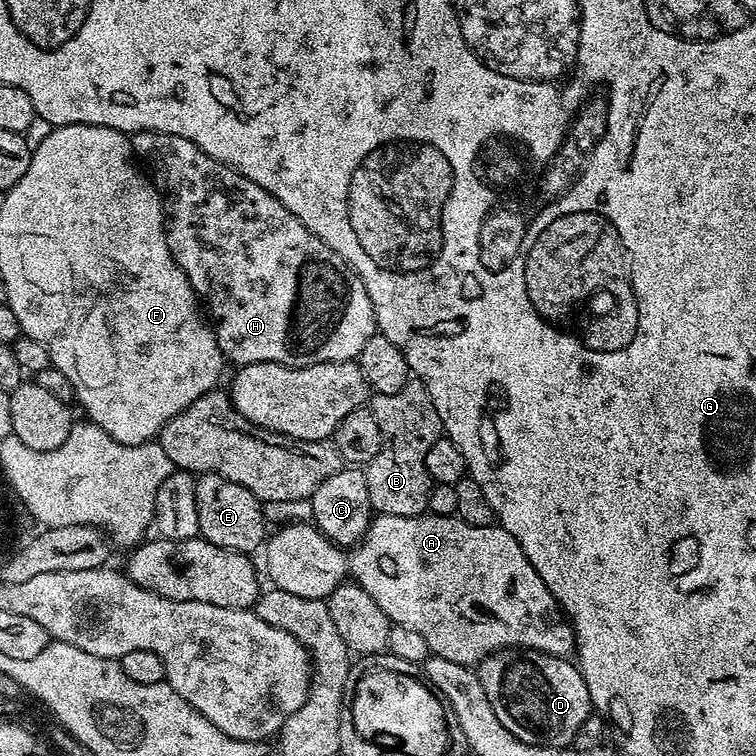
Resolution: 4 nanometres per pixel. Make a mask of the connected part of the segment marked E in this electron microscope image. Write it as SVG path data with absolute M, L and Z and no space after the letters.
M202 472L196 476L196 505L198 506L198 526L200 536L224 549L235 552L255 553L265 543L267 530L264 530L265 505L246 486L230 482L217 472Z

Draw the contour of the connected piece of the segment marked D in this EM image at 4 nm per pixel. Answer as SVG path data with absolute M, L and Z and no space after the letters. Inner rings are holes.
M499 648L479 661L478 671L498 722L527 744L569 747L578 726L593 715L590 690L586 690L580 669L571 659L529 648Z

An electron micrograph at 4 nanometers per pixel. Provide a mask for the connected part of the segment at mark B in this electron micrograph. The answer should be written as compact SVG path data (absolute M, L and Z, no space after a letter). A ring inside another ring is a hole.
M419 382L402 386L402 390L398 390L396 394L375 393L371 397L370 407L374 418L378 418L378 430L382 430L382 450L378 450L376 457L367 464L364 473L366 486L370 490L373 513L381 516L423 516L428 512L428 494L433 486L426 470L426 453L442 436L438 410L434 410L430 394Z

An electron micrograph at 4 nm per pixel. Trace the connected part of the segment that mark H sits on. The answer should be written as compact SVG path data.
M133 132L130 139L133 153L150 173L164 201L170 254L206 305L225 361L233 360L236 366L270 362L305 368L307 364L355 361L359 357L362 346L377 335L376 315L362 278L342 257L334 254L322 238L310 234L274 194L262 190L258 182L250 182L238 170L210 158L190 138L165 132Z

